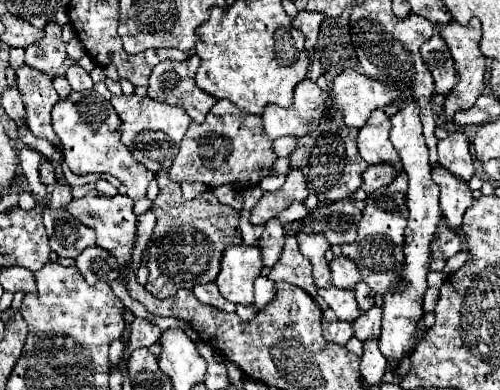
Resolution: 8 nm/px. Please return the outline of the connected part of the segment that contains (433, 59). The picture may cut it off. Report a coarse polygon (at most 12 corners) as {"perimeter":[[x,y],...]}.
{"perimeter":[[439,34],[421,46],[421,58],[435,80],[433,94],[455,86],[451,52]]}

